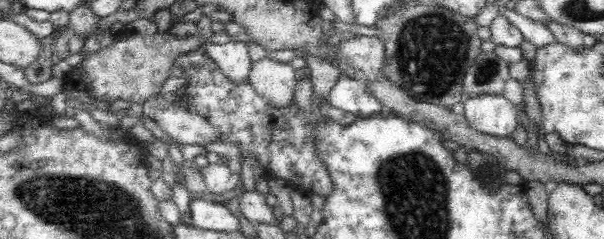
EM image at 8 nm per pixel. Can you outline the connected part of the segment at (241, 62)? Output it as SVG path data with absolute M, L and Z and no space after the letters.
M233 41L226 44L208 43L206 50L229 82L250 84L252 64L245 43Z

